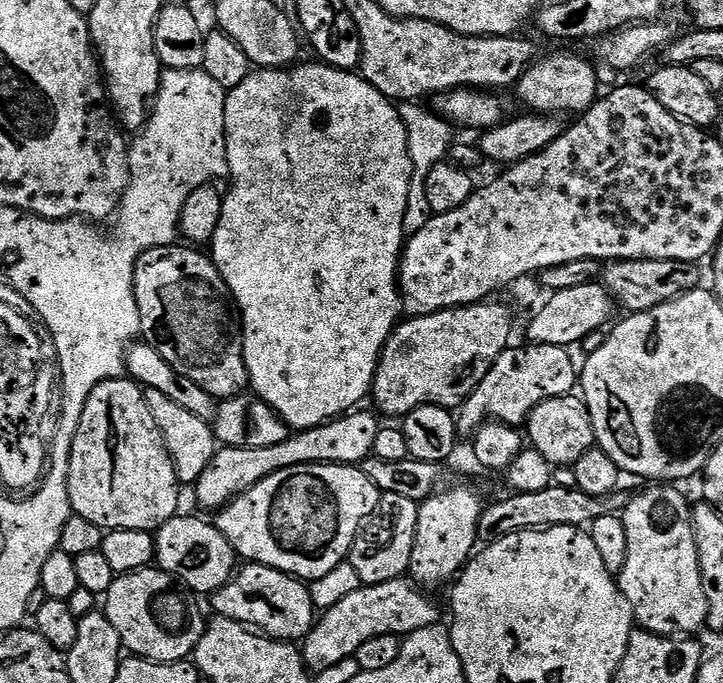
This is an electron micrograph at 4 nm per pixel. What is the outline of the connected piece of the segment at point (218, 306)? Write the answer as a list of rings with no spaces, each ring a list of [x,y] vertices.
[[[179,243],[158,246],[154,250],[146,250],[138,258],[134,270],[134,294],[140,315],[140,336],[143,343],[158,350],[182,378],[190,378],[190,382],[202,386],[202,390],[216,397],[217,401],[229,400],[249,387],[242,325],[228,301],[228,289],[224,287],[224,279],[220,277],[211,255],[204,253],[203,256],[200,253],[203,251],[192,246],[180,247]]]

